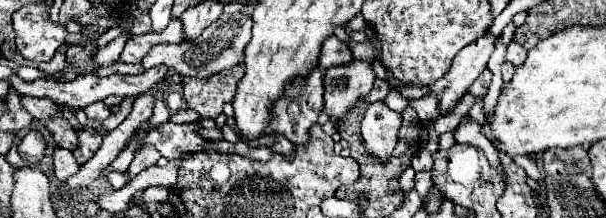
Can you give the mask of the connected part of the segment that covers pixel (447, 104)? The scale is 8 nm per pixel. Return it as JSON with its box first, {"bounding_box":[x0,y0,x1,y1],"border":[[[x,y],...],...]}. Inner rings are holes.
{"bounding_box":[396,34,495,114],"border":[[[493,34],[481,36],[477,42],[465,46],[455,58],[449,72],[435,84],[429,86],[401,85],[396,86],[398,92],[408,98],[417,99],[428,92],[439,98],[441,114],[447,114],[465,94],[465,90],[475,82],[475,78],[487,68],[487,60],[495,50]]]}

